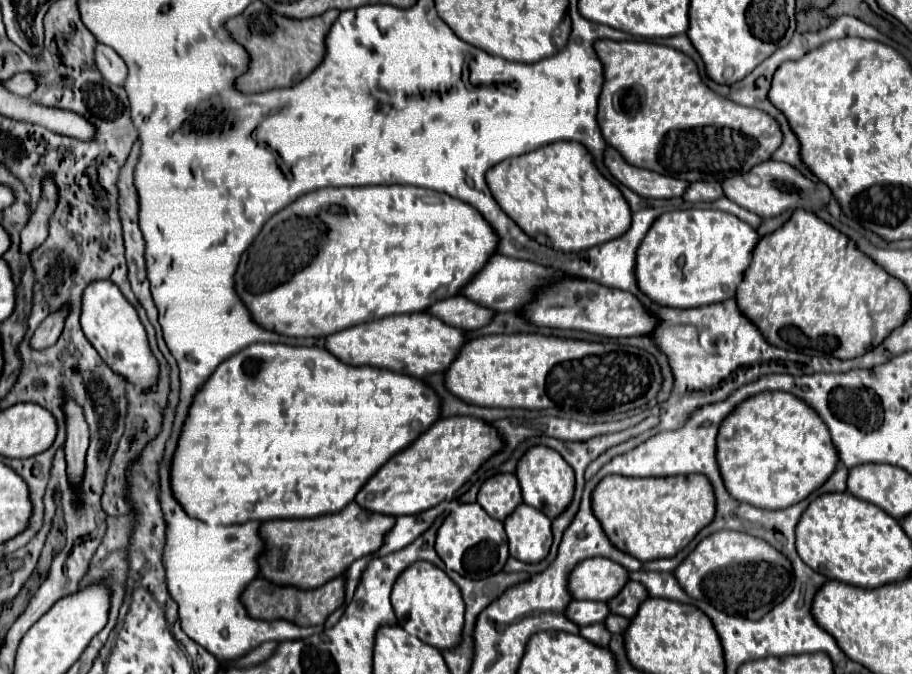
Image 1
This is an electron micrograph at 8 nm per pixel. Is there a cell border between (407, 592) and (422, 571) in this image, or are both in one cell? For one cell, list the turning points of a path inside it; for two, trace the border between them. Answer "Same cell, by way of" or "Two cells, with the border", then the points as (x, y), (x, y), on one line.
Same cell, by way of (420, 579)

